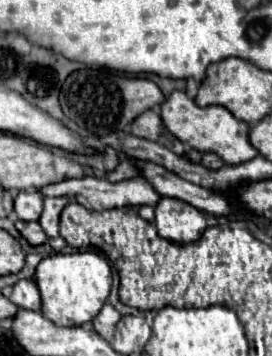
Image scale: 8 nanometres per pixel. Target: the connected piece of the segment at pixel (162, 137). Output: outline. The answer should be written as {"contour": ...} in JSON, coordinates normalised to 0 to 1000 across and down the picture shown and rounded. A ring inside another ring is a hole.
{"contour":[[[566,306],[529,312],[522,323],[507,323],[485,340],[485,379],[522,385],[522,390],[544,390],[544,396],[566,396],[566,402],[588,402],[588,407],[618,413],[625,424],[640,424],[647,435],[676,435],[669,396],[654,396],[647,385],[632,385],[618,374],[618,362],[603,357],[588,323]]]}

